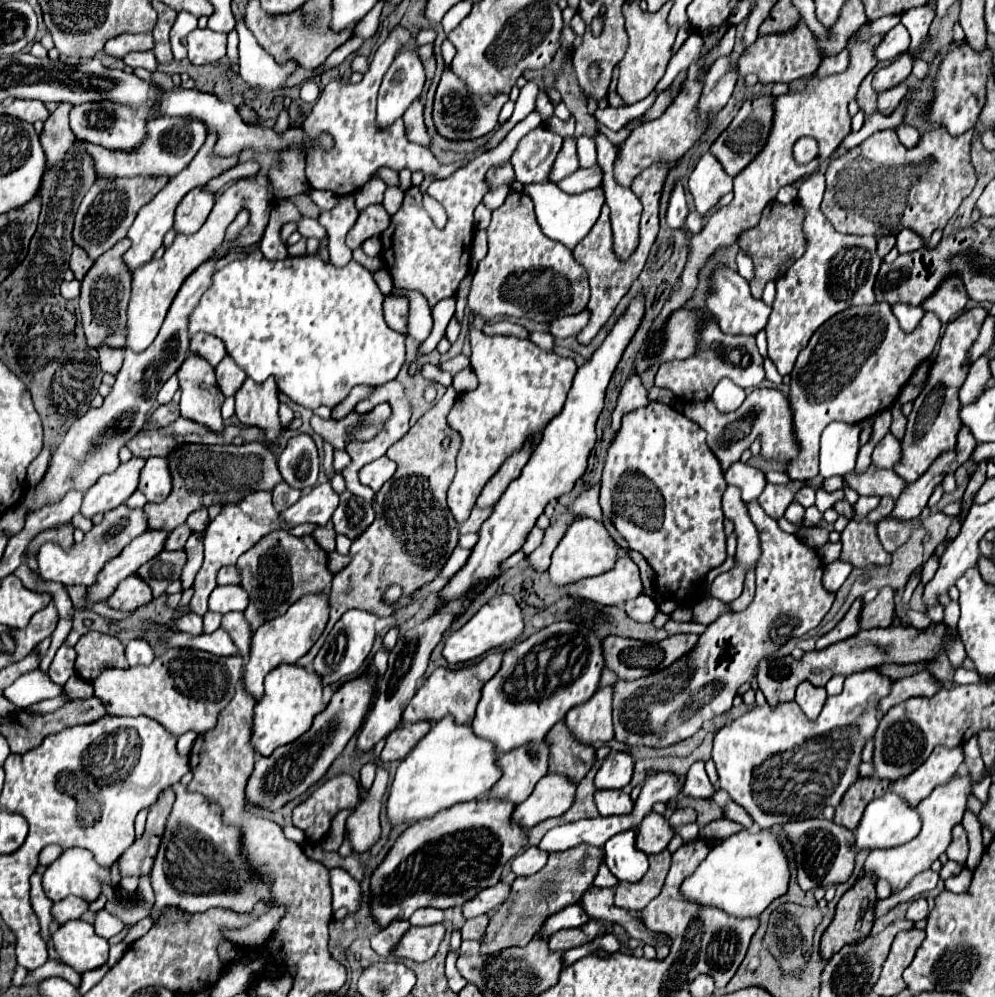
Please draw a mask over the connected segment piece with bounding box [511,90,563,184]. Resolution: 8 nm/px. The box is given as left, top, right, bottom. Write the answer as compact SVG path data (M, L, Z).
M543 90L539 92L539 98L541 98L541 120L543 120L539 126L541 136L539 132L533 132L535 140L523 138L517 146L517 158L511 158L517 182L521 184L547 182L551 166L563 144L563 138L547 128L547 120L551 118L551 102Z

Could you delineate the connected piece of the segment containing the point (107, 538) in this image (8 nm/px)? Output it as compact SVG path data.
M121 504L109 512L105 512L103 522L95 524L81 542L73 544L73 548L63 550L61 546L47 542L39 548L37 554L37 564L39 564L39 576L43 580L49 582L61 582L65 586L93 586L93 582L97 580L97 574L101 572L101 568L105 566L105 562L109 562L111 558L115 558L117 554L121 554L121 550L139 534L143 534L147 530L147 522L145 522L145 512L143 508L129 508L127 504Z

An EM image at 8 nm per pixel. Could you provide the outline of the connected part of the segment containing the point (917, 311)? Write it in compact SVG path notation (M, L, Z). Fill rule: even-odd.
M897 302L897 306L891 306L891 310L905 332L911 332L923 318L923 308L919 306L901 306L901 302Z

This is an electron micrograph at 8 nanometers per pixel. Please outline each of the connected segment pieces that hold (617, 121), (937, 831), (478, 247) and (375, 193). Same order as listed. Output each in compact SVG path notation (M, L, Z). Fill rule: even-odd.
M655 94L647 96L645 100L641 100L641 102L633 104L633 106L621 106L621 108L609 106L605 110L595 110L593 112L593 118L599 124L603 124L603 126L607 126L611 130L621 130L623 124L627 124L629 120L635 120L637 116L643 116L645 110L653 104L653 100L655 100Z
M957 774L953 780L937 786L925 800L919 802L917 812L921 814L923 820L923 828L921 832L907 844L897 846L897 848L887 848L887 850L873 850L867 860L865 860L865 870L867 872L875 872L879 878L885 878L891 882L893 892L901 892L905 888L905 884L919 872L929 870L931 862L937 860L947 846L951 844L951 830L961 824L963 814L965 814L965 802L971 796L971 788L973 788L975 780L969 774Z
M477 230L473 246L471 246L471 258L475 262L479 262L485 258L485 254L487 254L487 234L485 234L485 230Z
M373 178L369 180L363 188L359 188L355 192L355 206L361 212L363 208L367 208L369 204L379 204L383 202L383 192L385 192L387 184L381 178Z

